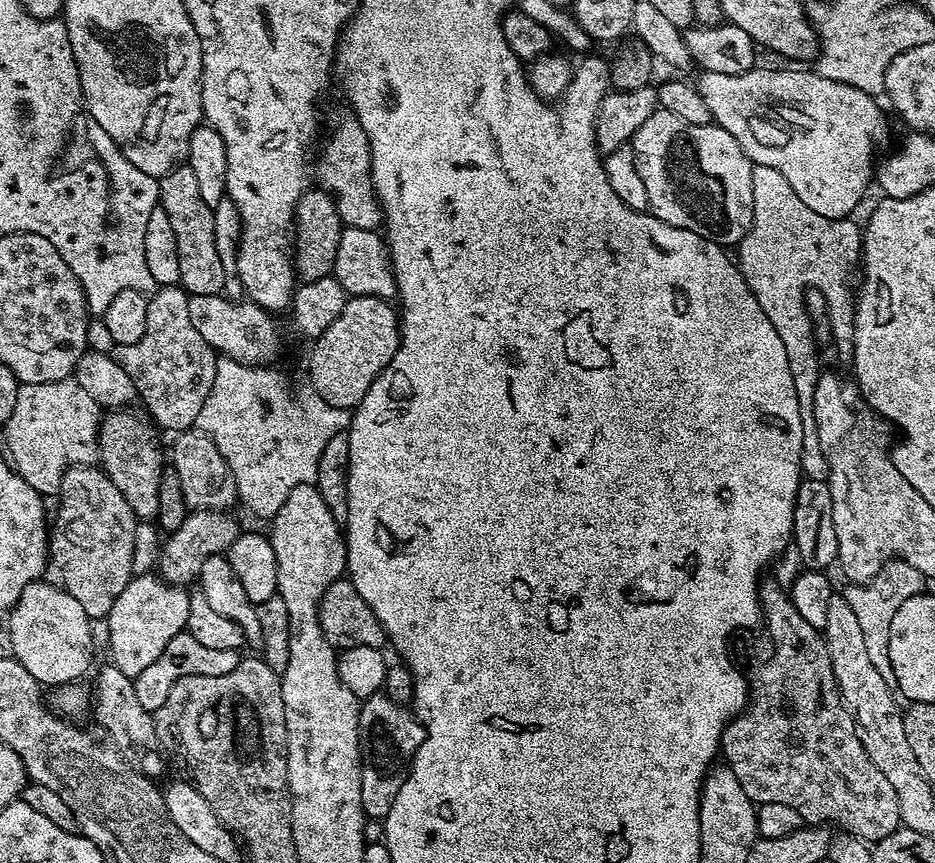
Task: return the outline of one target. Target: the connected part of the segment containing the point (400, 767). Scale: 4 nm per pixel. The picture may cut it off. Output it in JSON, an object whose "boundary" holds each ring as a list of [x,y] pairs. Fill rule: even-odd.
{"boundary":[[[383,694],[369,696],[361,703],[360,781],[365,817],[383,818],[390,806],[394,806],[398,790],[404,787],[406,769],[423,741],[424,727],[403,703]]]}

